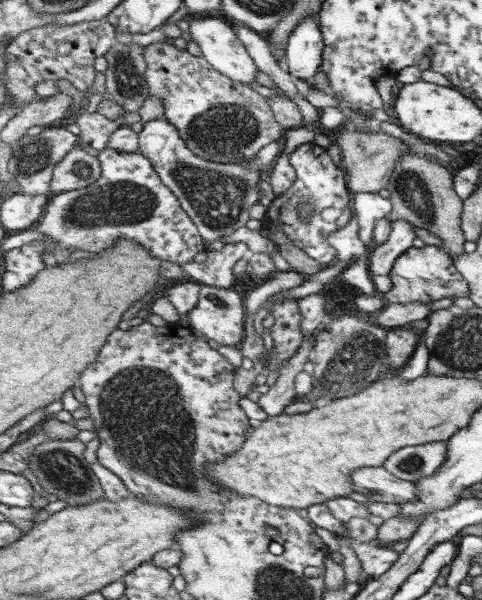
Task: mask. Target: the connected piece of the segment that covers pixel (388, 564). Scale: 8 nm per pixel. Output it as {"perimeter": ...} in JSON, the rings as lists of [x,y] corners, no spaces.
{"perimeter":[[[347,537],[351,548],[357,552],[357,558],[362,562],[362,567],[367,576],[379,578],[385,574],[399,560],[402,552],[395,552],[388,547],[379,548],[373,543],[357,542]]]}

